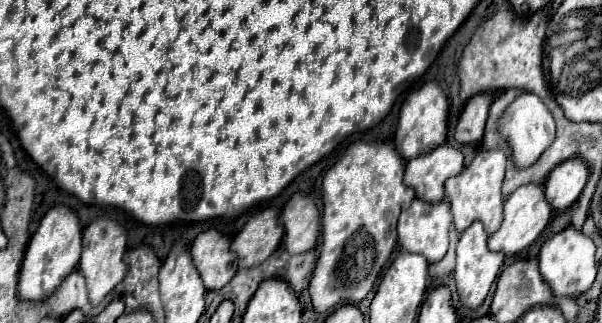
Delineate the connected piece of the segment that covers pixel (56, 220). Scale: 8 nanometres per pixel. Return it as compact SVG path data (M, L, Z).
M63 204L53 206L41 218L37 232L33 234L33 238L27 246L23 266L21 266L21 274L19 274L19 286L17 286L19 298L41 300L45 296L51 296L53 290L61 284L61 280L73 268L77 268L79 256L81 256L81 224L79 224L77 214Z

